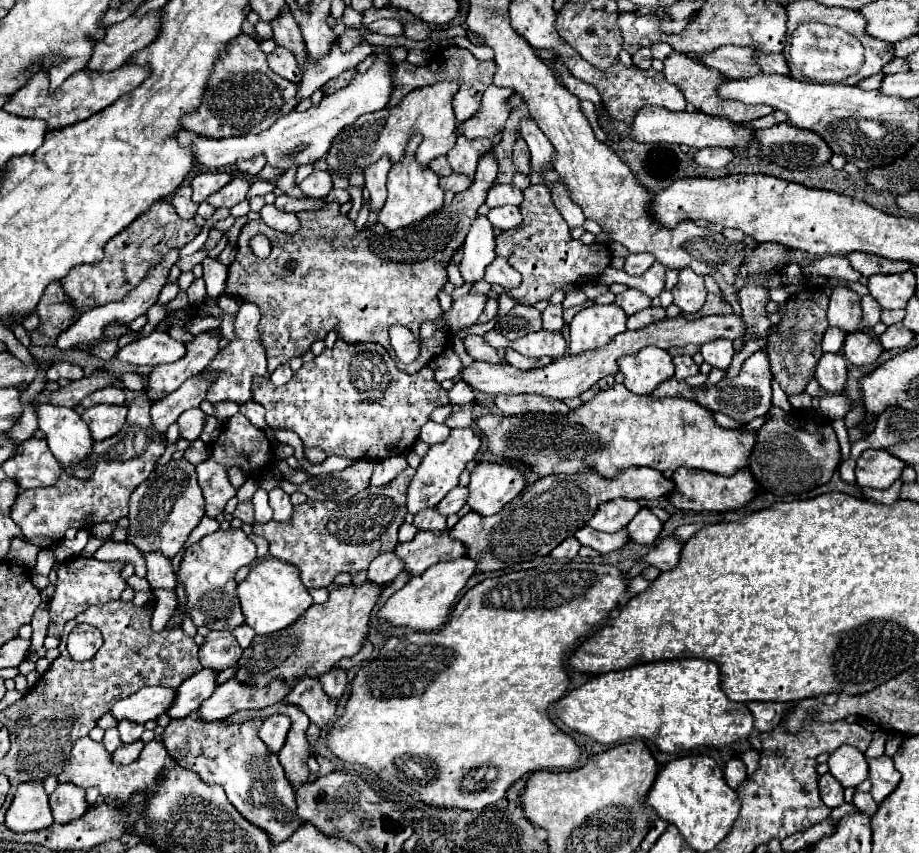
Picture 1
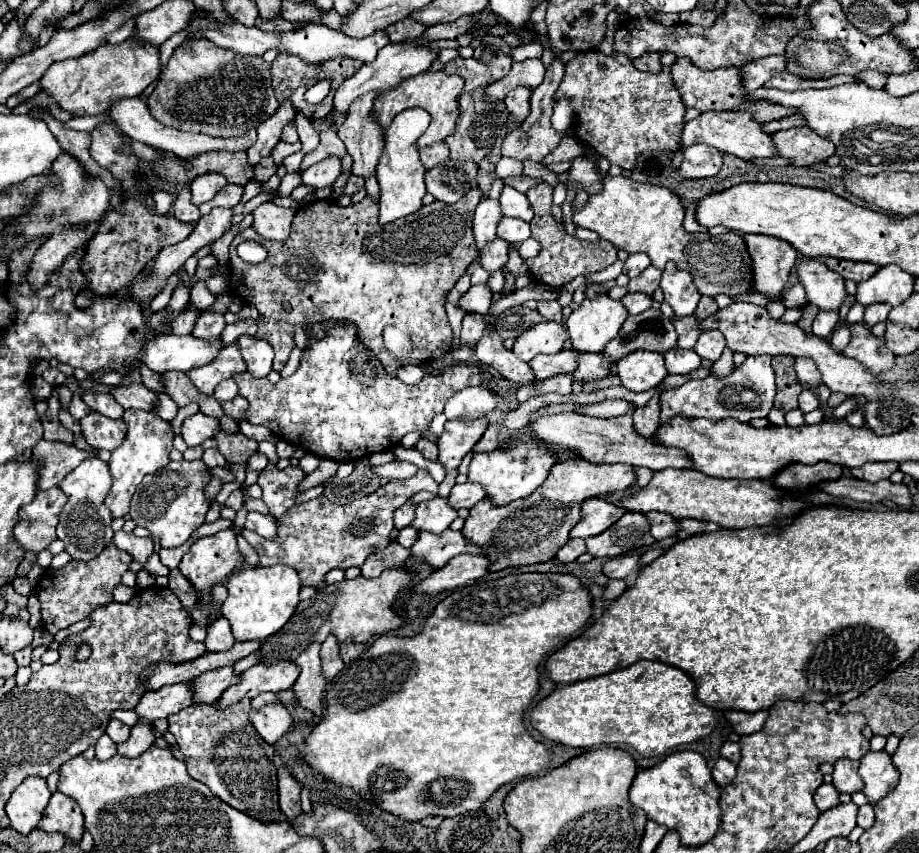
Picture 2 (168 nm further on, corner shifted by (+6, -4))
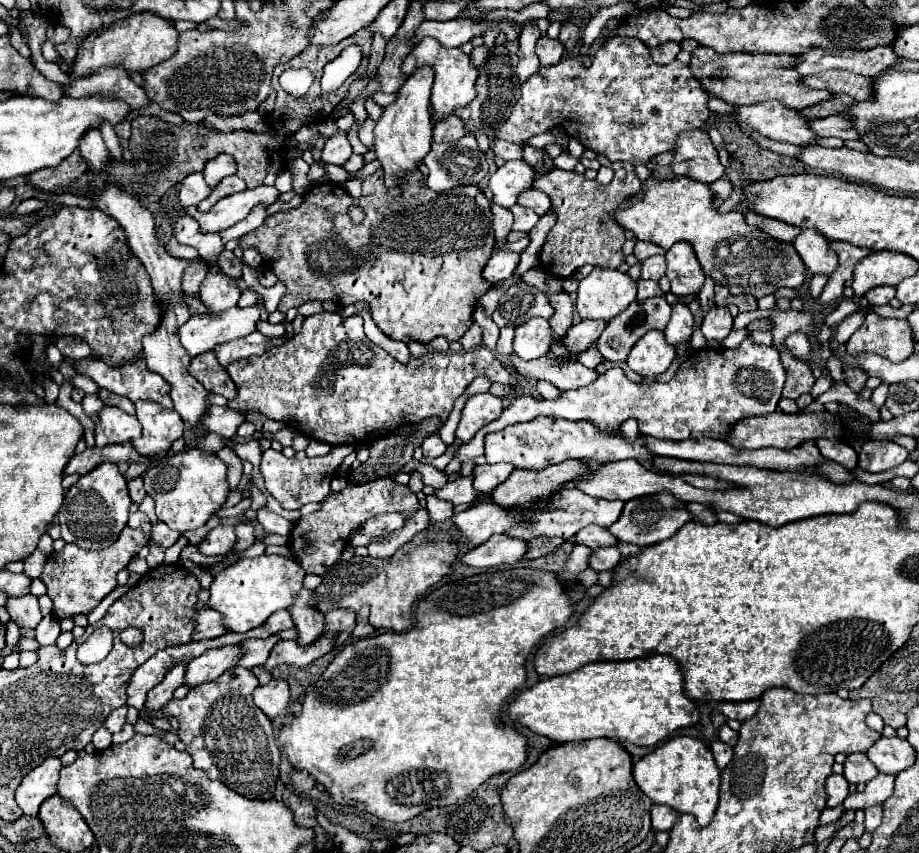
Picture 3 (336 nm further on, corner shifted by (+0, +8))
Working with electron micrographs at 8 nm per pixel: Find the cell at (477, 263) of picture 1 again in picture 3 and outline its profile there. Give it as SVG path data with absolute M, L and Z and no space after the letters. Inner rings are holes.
M508 160L490 176L490 190L494 192L494 202L500 206L514 206L518 196L534 188L536 170L526 160Z

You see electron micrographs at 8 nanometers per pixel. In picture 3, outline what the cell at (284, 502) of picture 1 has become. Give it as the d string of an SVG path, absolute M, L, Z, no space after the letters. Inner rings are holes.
M342 444L342 446L332 446L330 454L320 456L320 458L304 458L302 462L296 458L286 458L282 452L276 450L266 450L262 452L262 462L260 462L260 472L264 474L266 480L266 490L282 504L286 510L300 510L308 502L322 502L330 494L330 480L336 476L338 466L342 460L356 450L354 444Z

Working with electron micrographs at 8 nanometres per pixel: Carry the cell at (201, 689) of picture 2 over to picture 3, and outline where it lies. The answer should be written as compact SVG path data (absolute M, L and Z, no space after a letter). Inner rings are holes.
M268 636L268 638L256 638L256 640L246 640L242 642L244 648L244 656L240 658L240 666L244 668L252 668L252 666L260 666L268 660L268 654L272 650L272 646L278 642L278 636Z

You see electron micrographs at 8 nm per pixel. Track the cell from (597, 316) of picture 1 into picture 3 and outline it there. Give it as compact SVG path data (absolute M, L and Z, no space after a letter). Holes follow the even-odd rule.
M594 266L594 270L580 280L576 310L580 318L610 320L636 300L636 280L612 268Z

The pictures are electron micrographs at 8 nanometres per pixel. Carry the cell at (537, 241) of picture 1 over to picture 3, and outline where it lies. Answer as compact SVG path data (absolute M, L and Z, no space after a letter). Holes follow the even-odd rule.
M618 161L612 163L611 167L614 180L608 186L602 186L596 180L586 180L584 174L566 172L560 168L554 168L538 178L536 188L550 196L552 210L558 214L558 220L548 232L548 240L540 254L540 266L550 276L568 278L586 264L618 268L624 262L622 244L626 238L622 226L614 220L614 212L626 196L632 196L640 190L642 182L630 163Z

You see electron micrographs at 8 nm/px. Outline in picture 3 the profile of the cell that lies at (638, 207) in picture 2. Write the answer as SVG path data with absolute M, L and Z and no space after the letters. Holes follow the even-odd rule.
M694 178L674 180L648 180L644 184L644 200L630 198L626 210L616 210L616 222L622 228L634 232L638 240L670 248L672 244L686 240L694 246L698 262L704 274L712 276L716 284L722 284L730 294L752 294L756 298L774 294L778 288L800 288L806 278L806 266L790 242L780 242L756 226L744 222L744 214L728 212L720 214L714 208L714 192L708 184Z

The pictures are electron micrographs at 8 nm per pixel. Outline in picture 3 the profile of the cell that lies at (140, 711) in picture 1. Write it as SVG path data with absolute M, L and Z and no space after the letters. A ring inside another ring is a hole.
M226 646L226 648L216 648L216 650L208 650L206 654L194 658L188 664L186 670L186 682L188 686L198 686L202 682L210 682L214 678L218 678L224 670L232 668L238 664L238 658L244 654L242 646Z

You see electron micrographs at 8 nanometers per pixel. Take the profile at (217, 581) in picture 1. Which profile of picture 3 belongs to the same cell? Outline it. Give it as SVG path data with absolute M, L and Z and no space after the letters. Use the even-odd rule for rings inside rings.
M218 526L206 536L202 544L198 544L198 548L206 556L214 556L214 554L228 554L234 548L234 544L236 544L234 526Z

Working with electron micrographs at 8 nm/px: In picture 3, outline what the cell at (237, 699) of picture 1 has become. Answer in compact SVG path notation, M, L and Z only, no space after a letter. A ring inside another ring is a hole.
M324 634L322 638L318 638L314 644L308 644L308 646L298 644L298 640L280 640L280 642L272 648L270 658L268 658L268 662L264 664L264 668L266 668L266 670L272 670L272 668L280 666L282 662L288 664L288 666L298 666L298 668L302 668L302 666L314 662L316 658L328 654L332 648L334 648L334 638L330 638L330 636L326 636L326 634Z

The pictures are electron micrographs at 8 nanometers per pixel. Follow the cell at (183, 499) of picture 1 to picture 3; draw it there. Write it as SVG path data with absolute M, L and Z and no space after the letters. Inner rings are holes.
M194 448L180 454L168 454L158 466L150 466L144 476L144 488L156 502L156 516L172 530L186 532L200 528L220 510L228 498L226 464L212 452Z

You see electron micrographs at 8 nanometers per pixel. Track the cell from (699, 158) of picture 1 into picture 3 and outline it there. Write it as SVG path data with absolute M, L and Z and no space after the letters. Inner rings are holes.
M702 128L678 134L670 170L676 176L690 176L706 184L718 180L724 174L718 152Z

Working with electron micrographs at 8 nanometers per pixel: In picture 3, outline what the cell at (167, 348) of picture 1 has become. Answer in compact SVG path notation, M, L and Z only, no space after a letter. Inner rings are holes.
M260 306L250 308L228 308L218 314L192 316L178 330L178 338L190 356L198 356L202 352L214 350L214 346L230 342L234 338L242 338L256 330L260 320Z

